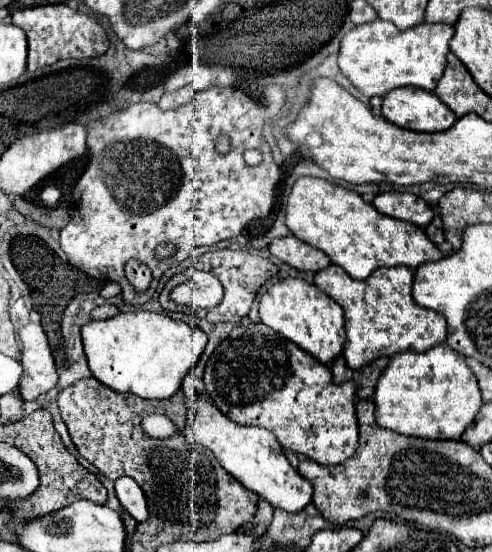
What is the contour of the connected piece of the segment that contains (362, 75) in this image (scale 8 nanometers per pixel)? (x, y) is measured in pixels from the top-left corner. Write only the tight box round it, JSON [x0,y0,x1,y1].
[338,19,454,97]

